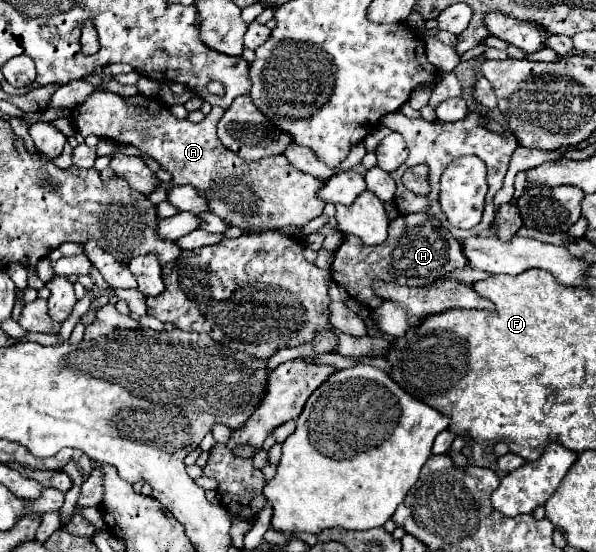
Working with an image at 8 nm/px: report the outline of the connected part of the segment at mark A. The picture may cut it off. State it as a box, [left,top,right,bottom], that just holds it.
[72,92,326,234]

